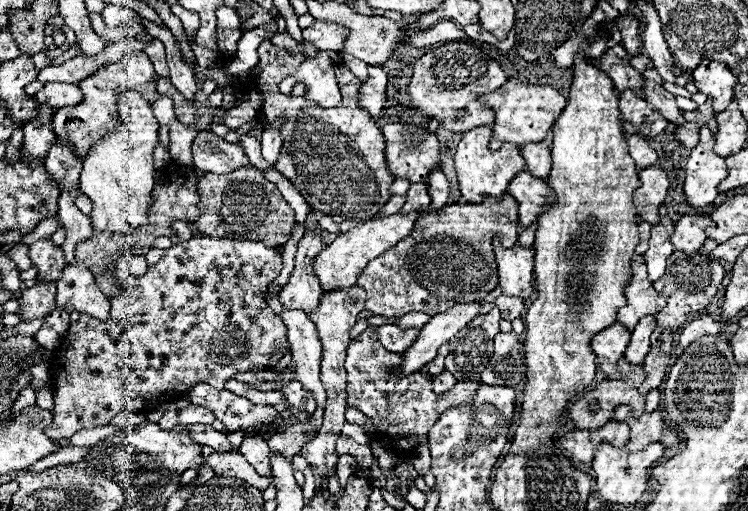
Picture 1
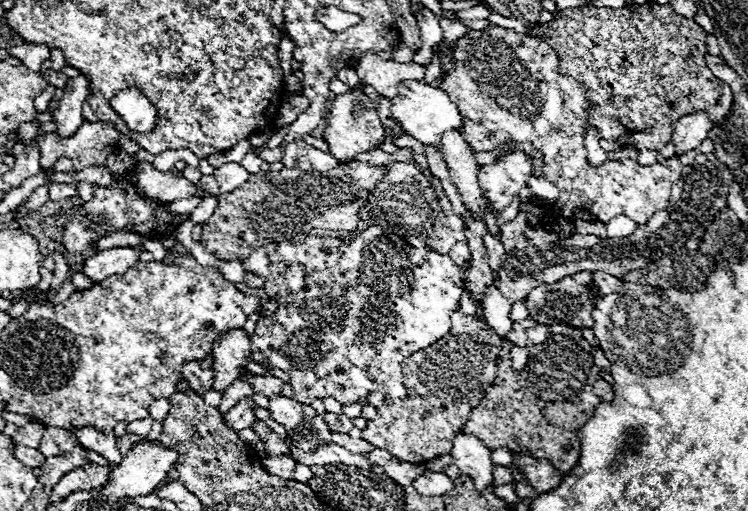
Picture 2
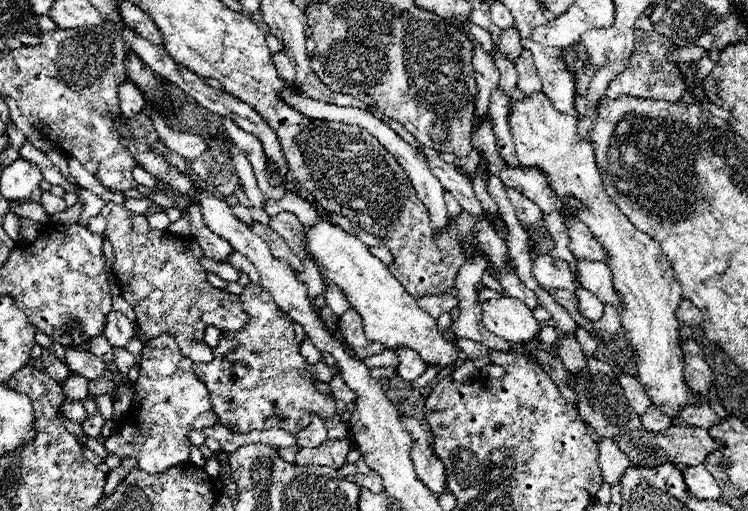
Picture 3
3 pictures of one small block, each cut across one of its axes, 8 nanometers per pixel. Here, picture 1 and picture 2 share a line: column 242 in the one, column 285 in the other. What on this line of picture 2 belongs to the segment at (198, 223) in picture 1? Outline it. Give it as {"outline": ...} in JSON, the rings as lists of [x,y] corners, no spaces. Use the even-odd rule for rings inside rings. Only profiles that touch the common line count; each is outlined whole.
{"outline":[[[352,162],[332,172],[298,172],[282,168],[280,172],[256,172],[250,180],[232,192],[218,196],[218,206],[204,226],[200,244],[218,260],[246,260],[254,248],[274,240],[288,240],[310,228],[356,230],[360,224],[360,198],[384,180],[384,166]]]}

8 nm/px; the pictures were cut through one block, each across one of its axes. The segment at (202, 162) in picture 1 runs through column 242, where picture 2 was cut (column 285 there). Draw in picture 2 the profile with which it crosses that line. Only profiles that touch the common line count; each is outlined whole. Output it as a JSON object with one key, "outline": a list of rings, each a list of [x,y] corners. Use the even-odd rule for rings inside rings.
{"outline":[[[302,140],[302,142],[294,142],[294,144],[286,146],[284,156],[282,156],[282,164],[286,168],[300,168],[306,172],[310,172],[310,170],[326,172],[326,170],[336,168],[338,160],[334,160],[332,154],[322,152]]]}

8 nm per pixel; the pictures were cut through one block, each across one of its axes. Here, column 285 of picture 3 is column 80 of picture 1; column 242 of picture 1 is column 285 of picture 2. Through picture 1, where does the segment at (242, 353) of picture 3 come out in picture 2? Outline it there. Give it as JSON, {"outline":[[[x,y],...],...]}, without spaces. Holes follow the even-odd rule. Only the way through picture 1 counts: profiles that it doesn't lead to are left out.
{"outline":[[[378,226],[366,228],[350,242],[344,238],[298,234],[286,242],[254,250],[242,264],[246,270],[266,278],[264,292],[268,296],[276,294],[280,304],[274,322],[260,316],[252,334],[250,356],[254,362],[268,362],[290,374],[292,398],[302,400],[302,404],[310,404],[314,398],[334,398],[342,404],[354,404],[372,390],[392,398],[408,398],[402,384],[402,360],[450,332],[450,314],[458,310],[458,300],[464,294],[464,272],[448,254],[440,254],[430,246],[414,248]]]}

